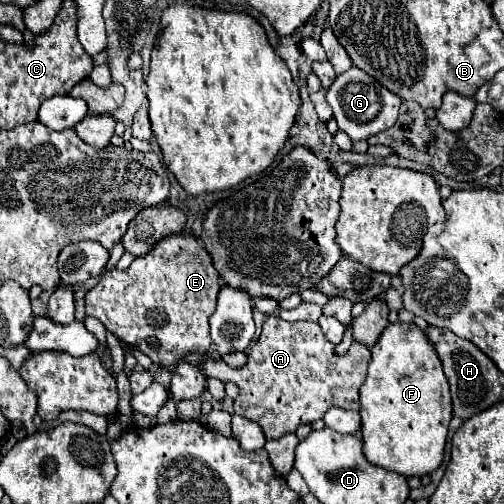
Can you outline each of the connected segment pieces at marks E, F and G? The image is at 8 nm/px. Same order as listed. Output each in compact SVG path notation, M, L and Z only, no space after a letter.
M171 234L165 236L145 256L137 256L127 270L113 268L111 272L103 274L99 284L87 292L85 310L87 316L101 320L103 326L111 330L121 342L137 346L153 360L153 364L169 368L193 352L207 354L211 350L213 340L209 334L209 318L215 312L219 288L221 280L205 246L189 234Z
M411 322L389 324L371 350L367 380L361 386L359 414L369 462L403 476L431 474L443 462L451 408L449 384L431 340Z
M355 66L337 76L337 80L327 90L327 102L333 108L333 116L339 128L345 130L351 136L351 140L365 140L383 130L389 130L397 122L401 106L399 96L383 88L377 80L373 80L369 74L361 72Z

